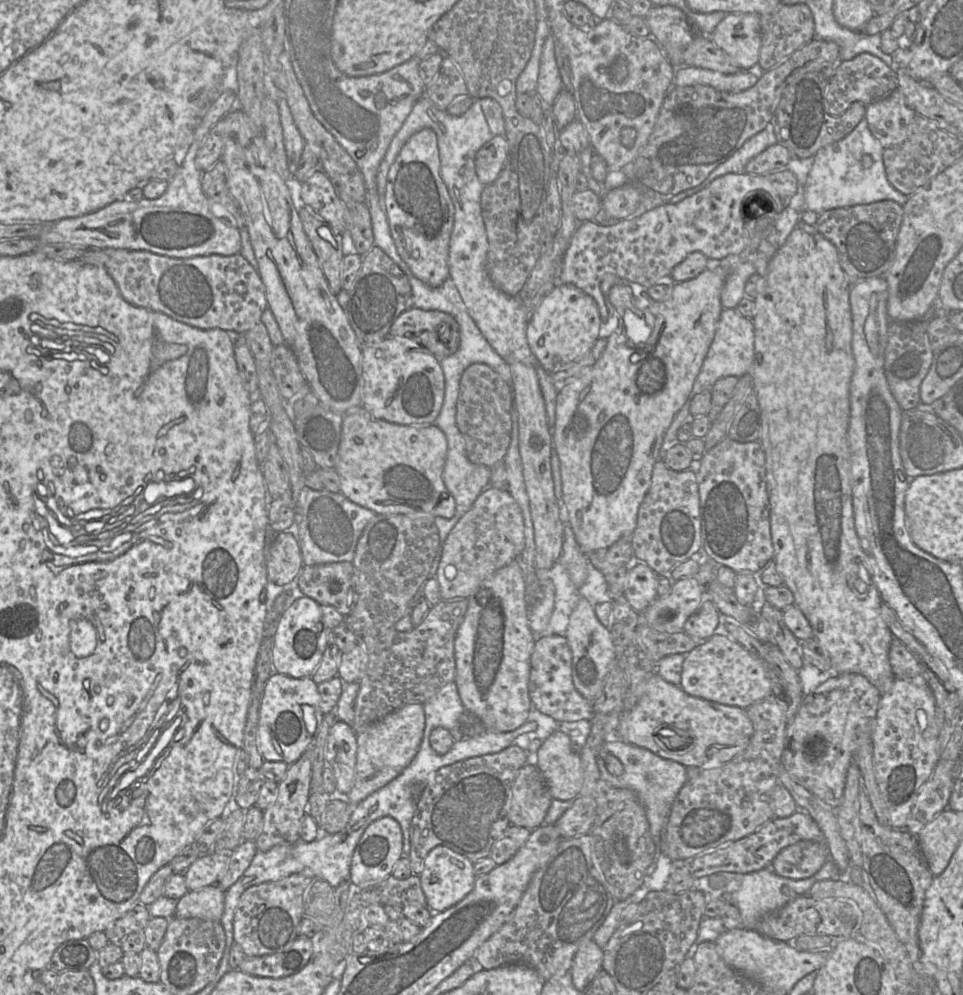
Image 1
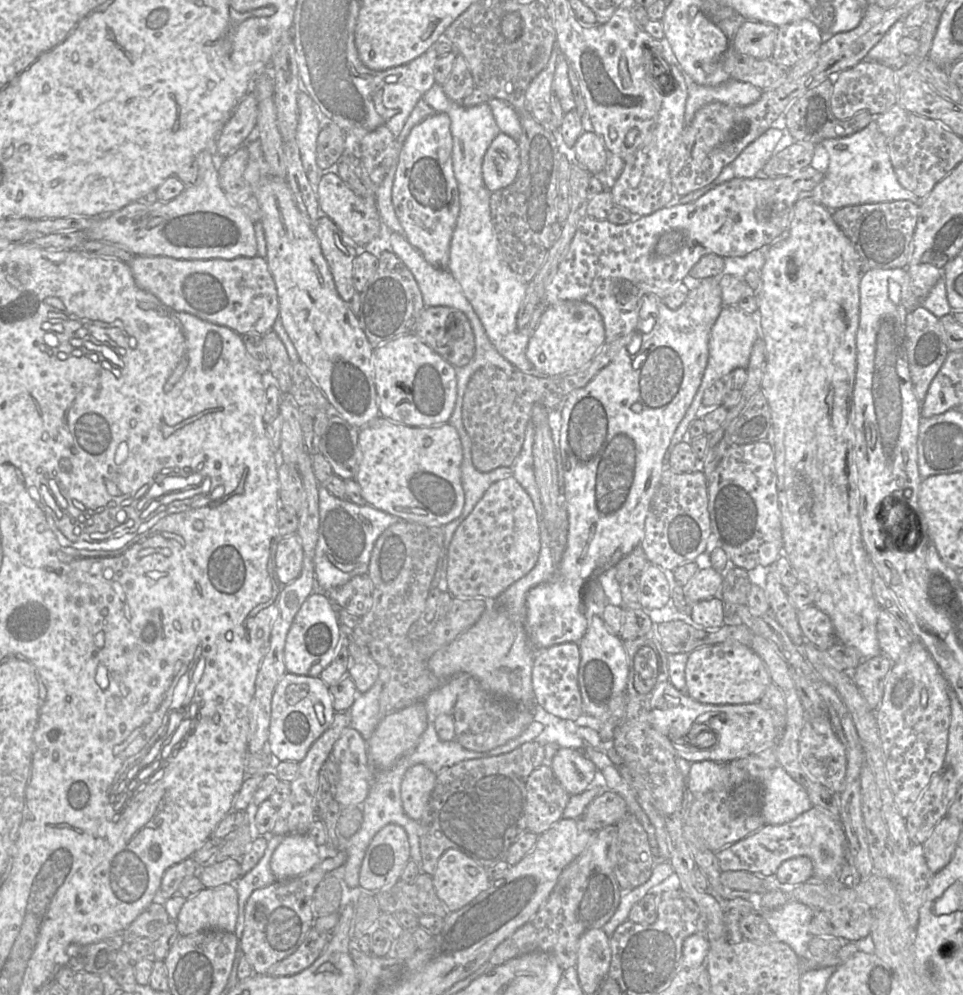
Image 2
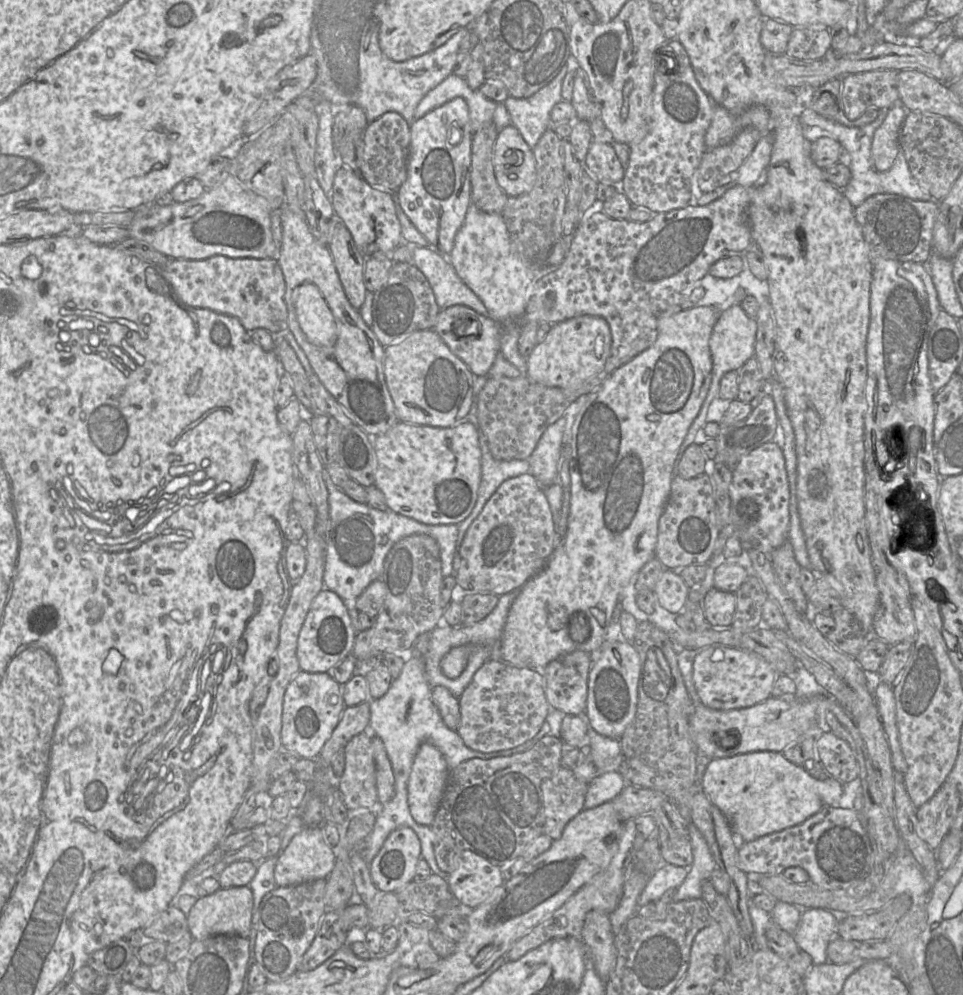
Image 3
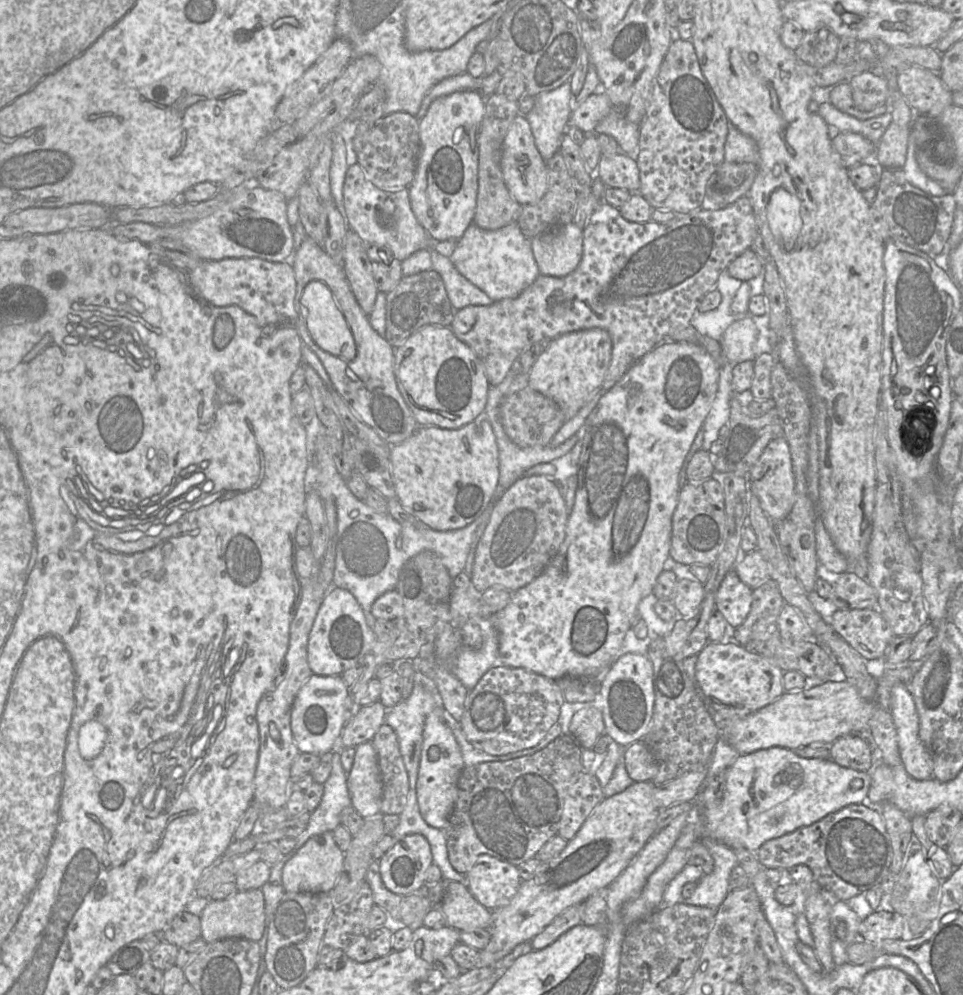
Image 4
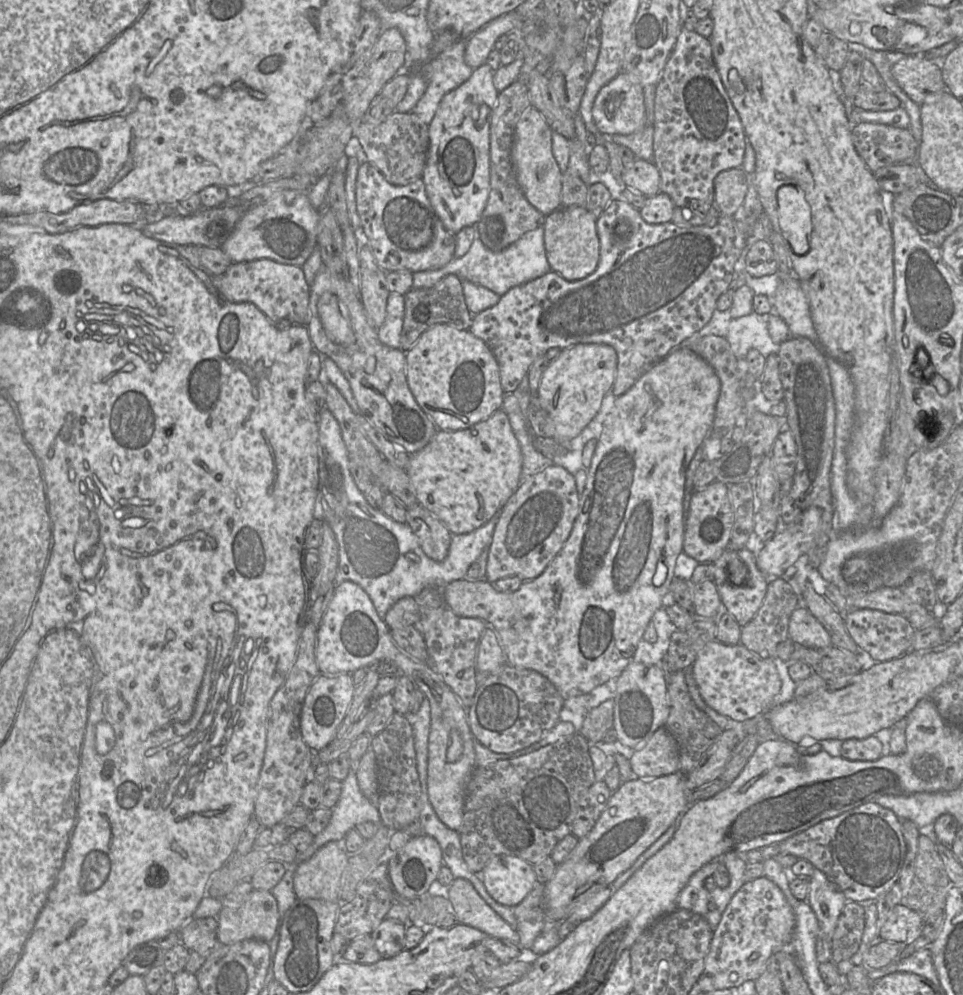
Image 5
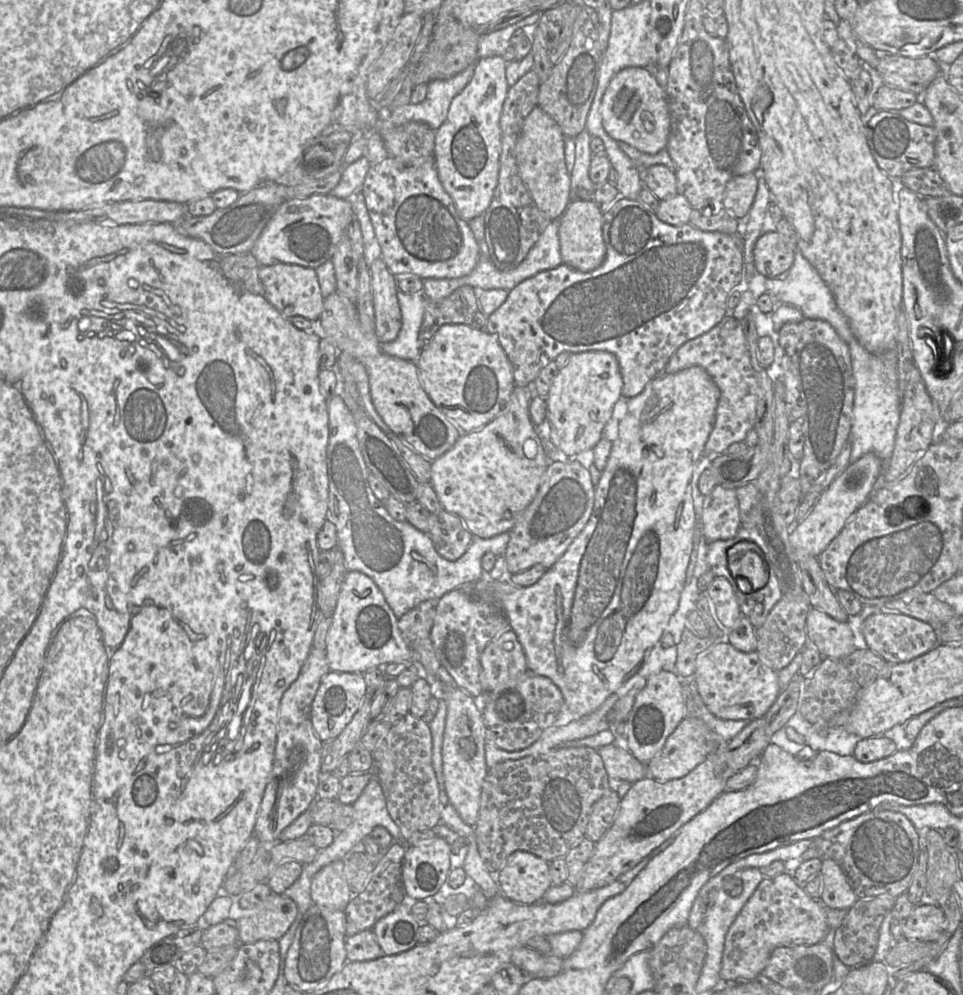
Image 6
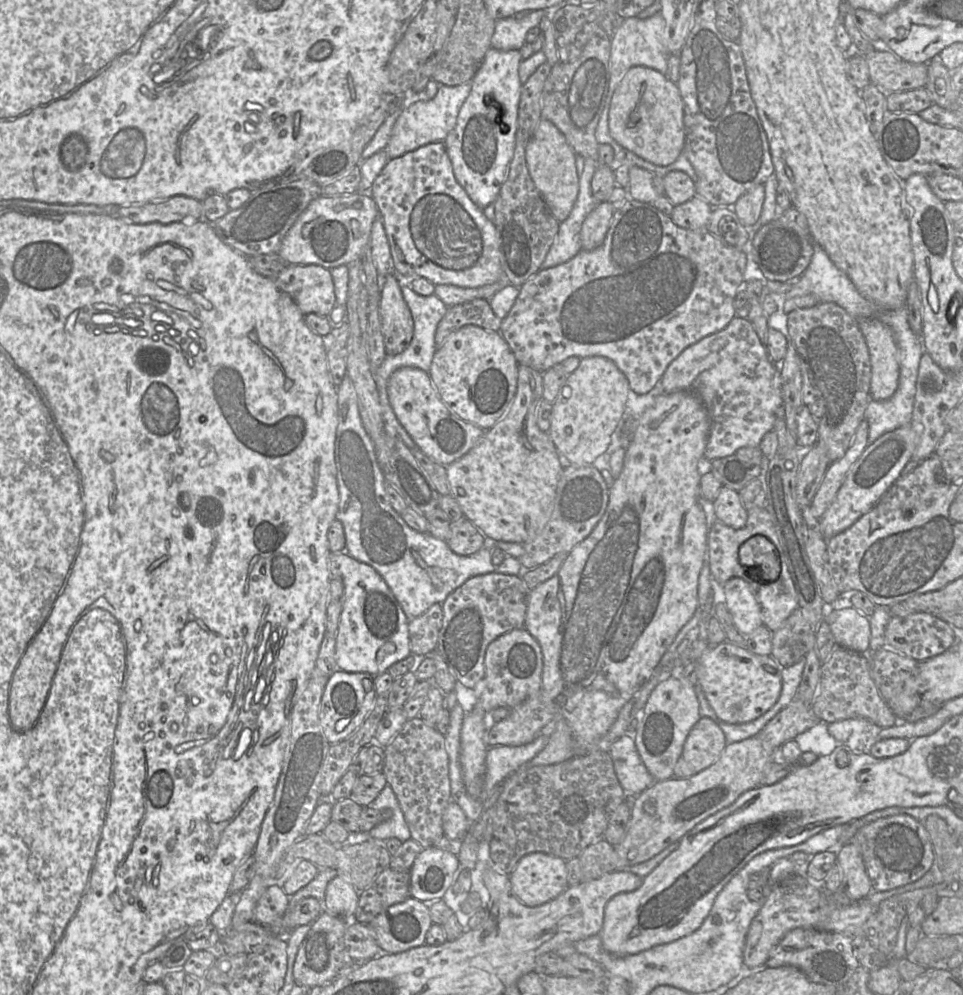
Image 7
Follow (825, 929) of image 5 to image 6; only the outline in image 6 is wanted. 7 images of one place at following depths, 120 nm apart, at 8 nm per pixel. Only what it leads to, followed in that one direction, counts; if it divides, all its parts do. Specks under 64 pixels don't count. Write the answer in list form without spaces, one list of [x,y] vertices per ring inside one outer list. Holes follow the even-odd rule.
[[[823,859],[820,871],[822,888],[819,900],[830,909],[847,910],[857,900],[842,868],[832,859]]]

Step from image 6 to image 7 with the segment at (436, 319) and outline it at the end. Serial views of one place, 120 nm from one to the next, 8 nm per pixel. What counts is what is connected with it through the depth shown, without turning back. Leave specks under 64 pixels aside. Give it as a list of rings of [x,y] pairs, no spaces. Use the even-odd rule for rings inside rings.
[[[474,299],[448,306],[435,332],[435,342],[442,346],[447,338],[460,328],[473,325],[487,331],[499,332],[502,320],[496,316],[487,300]]]

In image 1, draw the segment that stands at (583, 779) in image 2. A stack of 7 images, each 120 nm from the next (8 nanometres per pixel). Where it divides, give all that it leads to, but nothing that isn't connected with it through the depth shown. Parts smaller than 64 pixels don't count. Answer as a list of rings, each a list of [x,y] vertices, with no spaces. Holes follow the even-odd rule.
[[[555,731],[537,750],[536,767],[545,778],[555,800],[574,800],[583,785],[580,757],[571,749],[567,734]]]

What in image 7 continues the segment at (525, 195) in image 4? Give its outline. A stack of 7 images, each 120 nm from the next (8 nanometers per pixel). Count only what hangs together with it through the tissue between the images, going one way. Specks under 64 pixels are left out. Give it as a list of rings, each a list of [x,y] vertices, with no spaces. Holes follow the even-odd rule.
[[[542,118],[526,145],[525,158],[530,176],[551,214],[559,222],[564,221],[571,213],[579,192],[576,153],[564,134],[552,122]]]

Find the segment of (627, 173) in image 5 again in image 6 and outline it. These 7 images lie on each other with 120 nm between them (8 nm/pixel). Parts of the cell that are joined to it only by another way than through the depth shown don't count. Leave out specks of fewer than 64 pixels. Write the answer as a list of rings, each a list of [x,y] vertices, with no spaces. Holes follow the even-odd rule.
[[[663,165],[638,167],[643,189],[648,189],[659,200],[666,200],[678,194],[674,170]]]

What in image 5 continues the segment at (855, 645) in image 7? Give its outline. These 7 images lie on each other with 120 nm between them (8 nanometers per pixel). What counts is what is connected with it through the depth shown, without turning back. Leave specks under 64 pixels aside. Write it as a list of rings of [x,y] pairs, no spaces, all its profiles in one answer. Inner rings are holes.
[[[804,605],[791,614],[788,634],[791,641],[805,647],[823,649],[832,646],[827,630]]]

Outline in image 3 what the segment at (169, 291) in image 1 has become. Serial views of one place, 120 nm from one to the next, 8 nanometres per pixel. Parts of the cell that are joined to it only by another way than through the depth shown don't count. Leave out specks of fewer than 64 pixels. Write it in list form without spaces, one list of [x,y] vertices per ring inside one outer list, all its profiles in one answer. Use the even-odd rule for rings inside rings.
[[[216,255],[201,260],[172,259],[159,266],[172,294],[193,308],[209,309],[240,320],[247,331],[264,328],[272,334],[288,329],[284,299],[286,284],[275,259],[232,258]]]

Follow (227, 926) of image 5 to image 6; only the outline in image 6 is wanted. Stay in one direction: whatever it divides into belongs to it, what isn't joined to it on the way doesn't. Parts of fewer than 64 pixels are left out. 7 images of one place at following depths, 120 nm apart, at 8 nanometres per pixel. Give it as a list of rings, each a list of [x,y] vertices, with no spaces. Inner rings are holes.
[[[272,893],[257,907],[242,911],[233,901],[229,918],[237,922],[240,944],[258,940],[279,940],[298,917],[296,903],[277,893]]]

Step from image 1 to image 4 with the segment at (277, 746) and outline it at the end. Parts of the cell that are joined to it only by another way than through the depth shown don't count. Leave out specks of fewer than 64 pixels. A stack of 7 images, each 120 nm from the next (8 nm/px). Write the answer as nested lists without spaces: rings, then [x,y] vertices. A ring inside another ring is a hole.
[[[311,675],[298,691],[291,713],[291,730],[300,752],[329,755],[346,748],[340,745],[339,735],[357,708],[349,696],[349,687],[341,675]]]

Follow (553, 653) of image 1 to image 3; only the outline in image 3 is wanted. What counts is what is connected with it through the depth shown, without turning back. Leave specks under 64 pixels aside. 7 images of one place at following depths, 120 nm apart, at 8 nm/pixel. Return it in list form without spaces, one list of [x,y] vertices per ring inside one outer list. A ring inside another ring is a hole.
[[[573,651],[551,661],[541,671],[546,699],[566,715],[585,716],[591,655]]]

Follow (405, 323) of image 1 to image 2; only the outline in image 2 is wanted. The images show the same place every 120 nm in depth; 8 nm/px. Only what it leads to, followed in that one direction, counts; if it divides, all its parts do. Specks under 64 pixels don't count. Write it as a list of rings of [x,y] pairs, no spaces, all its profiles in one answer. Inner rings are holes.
[[[446,306],[425,307],[415,323],[412,333],[454,367],[467,365],[474,356],[475,338],[466,315]]]

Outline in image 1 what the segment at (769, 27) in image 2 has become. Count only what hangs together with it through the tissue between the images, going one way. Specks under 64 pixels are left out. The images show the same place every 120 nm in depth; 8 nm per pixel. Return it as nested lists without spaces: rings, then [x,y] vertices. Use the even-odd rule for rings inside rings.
[[[726,13],[709,37],[741,70],[758,68],[761,47],[761,25],[758,15]]]

